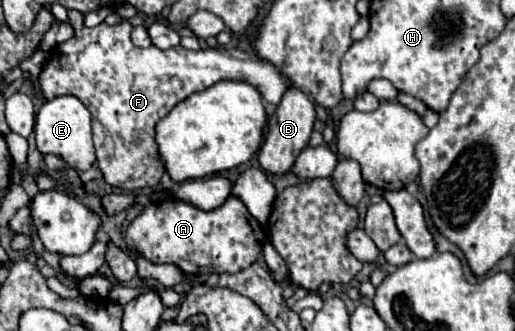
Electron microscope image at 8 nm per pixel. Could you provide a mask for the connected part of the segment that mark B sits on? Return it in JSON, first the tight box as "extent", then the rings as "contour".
{"extent":[258,86,316,174],"contour":[[[290,86],[290,90],[286,90],[280,104],[276,106],[276,112],[268,118],[268,134],[266,134],[266,140],[260,148],[260,156],[258,156],[260,166],[272,174],[290,172],[296,156],[310,140],[314,120],[316,120],[316,112],[314,112],[312,98],[304,90]]]}

